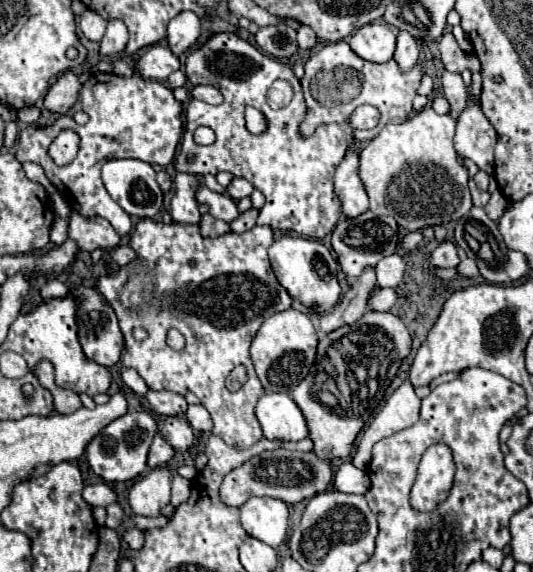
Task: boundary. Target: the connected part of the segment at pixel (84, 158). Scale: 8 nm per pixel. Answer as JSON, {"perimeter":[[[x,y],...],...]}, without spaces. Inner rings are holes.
{"perimeter":[[[95,73],[83,83],[81,105],[83,105],[83,111],[89,113],[89,123],[87,125],[77,125],[71,117],[59,117],[55,121],[55,125],[51,125],[51,127],[43,127],[43,129],[27,127],[19,134],[16,159],[19,159],[21,163],[23,161],[33,161],[33,163],[41,165],[47,179],[59,189],[59,193],[65,197],[65,201],[69,203],[69,207],[73,211],[77,211],[79,215],[85,215],[85,217],[99,215],[99,217],[107,219],[121,237],[127,237],[131,233],[131,229],[133,229],[131,215],[127,211],[123,211],[109,197],[107,189],[103,189],[103,181],[101,181],[103,161],[113,159],[113,157],[133,157],[133,159],[141,159],[141,161],[151,163],[151,165],[161,165],[161,167],[169,165],[173,161],[173,157],[175,157],[177,143],[181,141],[181,133],[183,133],[183,103],[173,97],[173,91],[169,87],[165,87],[159,81],[153,81],[153,79],[141,79],[141,75],[137,75],[137,73],[133,73],[131,77],[119,77],[115,73]],[[63,129],[75,131],[79,135],[81,143],[79,143],[77,157],[69,165],[59,167],[59,165],[53,163],[53,159],[49,157],[47,151],[49,151],[49,143],[57,137],[57,131],[63,131]]]}

